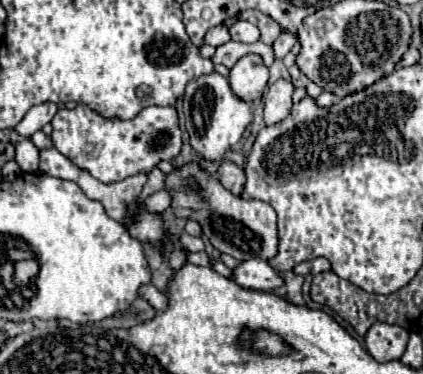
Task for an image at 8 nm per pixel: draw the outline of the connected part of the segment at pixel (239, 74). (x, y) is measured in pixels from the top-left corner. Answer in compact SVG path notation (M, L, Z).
M248 54L240 58L230 70L228 82L232 84L232 92L236 92L240 100L248 100L248 104L254 104L268 84L268 68L262 64L260 56Z

